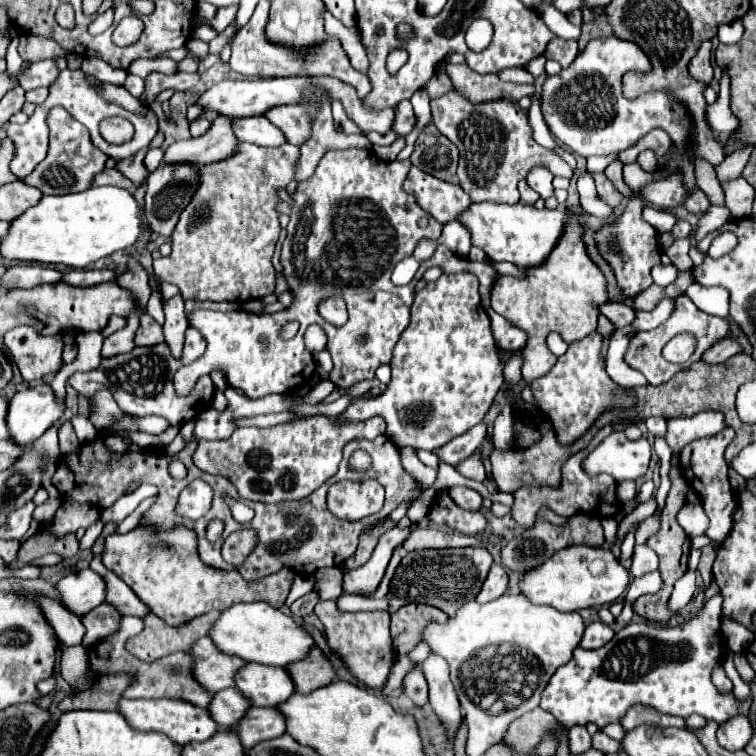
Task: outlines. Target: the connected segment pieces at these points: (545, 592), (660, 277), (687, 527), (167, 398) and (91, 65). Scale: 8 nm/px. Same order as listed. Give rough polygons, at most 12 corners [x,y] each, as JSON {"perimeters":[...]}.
{"perimeters":[[[566,547],[520,593],[558,611],[612,603],[630,575],[610,549]],[[656,265],[652,279],[660,287],[670,285],[678,275],[674,265]],[[684,505],[677,515],[688,537],[704,535],[706,513],[700,505]],[[166,343],[74,373],[84,397],[112,389],[122,411],[180,425],[210,407],[210,377],[180,397]],[[86,57],[82,71],[104,83],[124,85],[126,71],[118,71],[98,57]]]}

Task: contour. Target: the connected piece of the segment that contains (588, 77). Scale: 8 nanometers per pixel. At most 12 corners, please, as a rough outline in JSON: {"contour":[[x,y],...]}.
{"contour":[[590,41],[542,85],[548,129],[582,157],[652,129],[682,147],[690,115],[658,91],[626,99],[648,69],[636,43]]}

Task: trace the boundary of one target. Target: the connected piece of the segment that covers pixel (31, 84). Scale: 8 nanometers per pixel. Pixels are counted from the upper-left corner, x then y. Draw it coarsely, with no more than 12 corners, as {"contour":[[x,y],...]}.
{"contour":[[52,59],[32,63],[20,73],[20,87],[28,91],[50,87],[58,77]]}

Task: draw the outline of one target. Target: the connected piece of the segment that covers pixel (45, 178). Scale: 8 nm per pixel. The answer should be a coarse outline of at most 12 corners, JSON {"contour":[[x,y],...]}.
{"contour":[[66,109],[48,113],[50,149],[22,181],[42,195],[86,191],[106,155]]}

